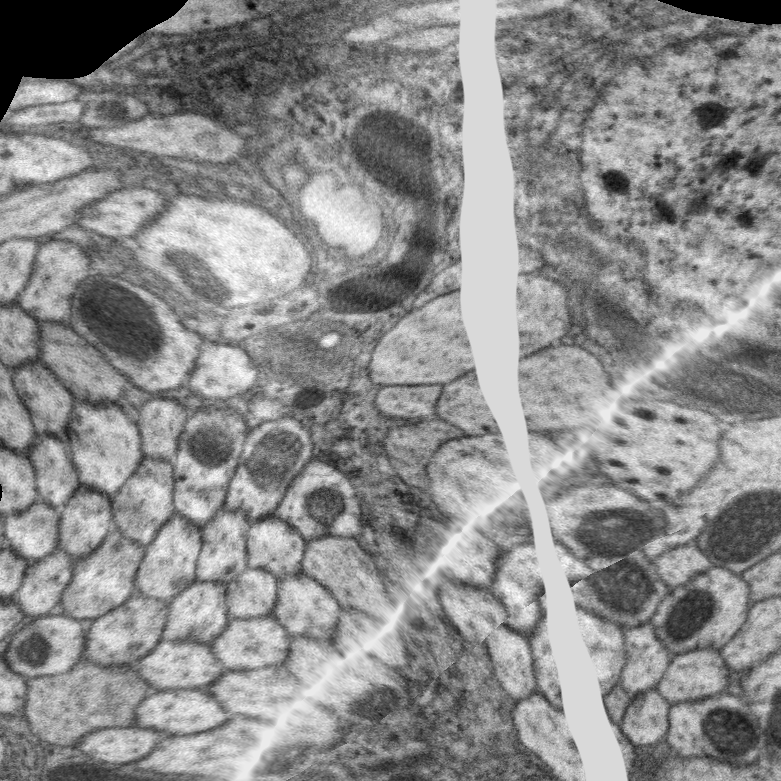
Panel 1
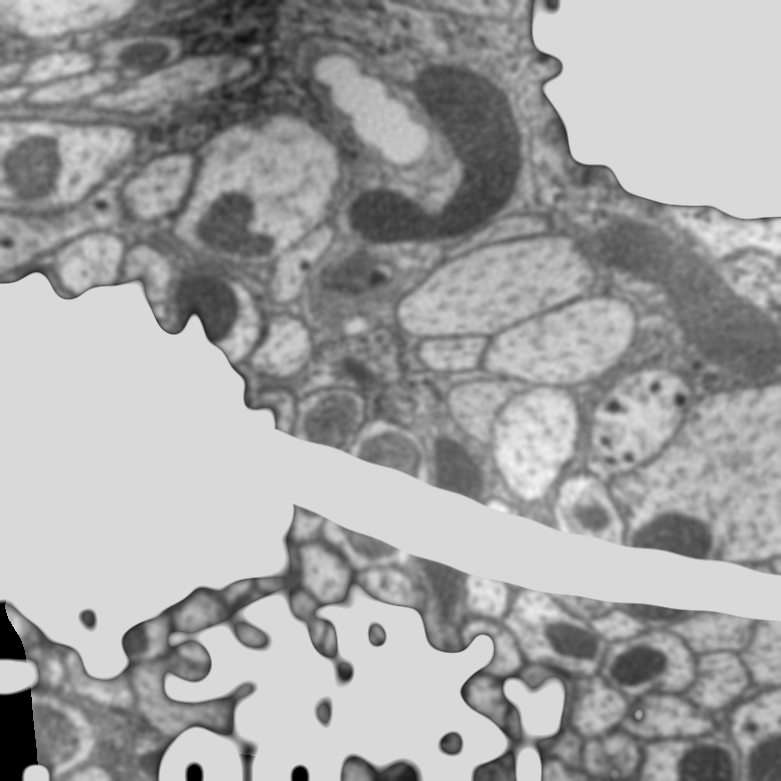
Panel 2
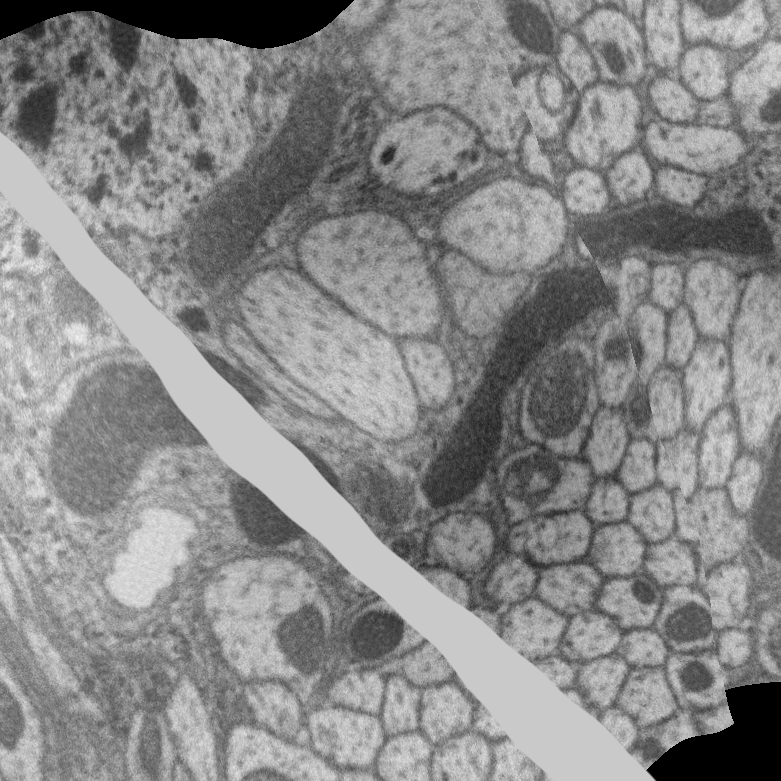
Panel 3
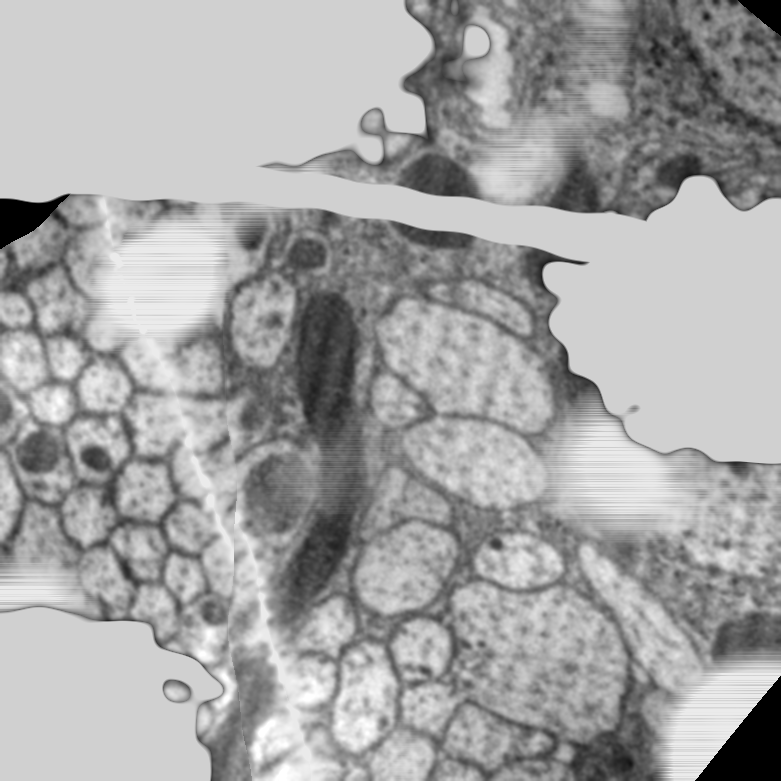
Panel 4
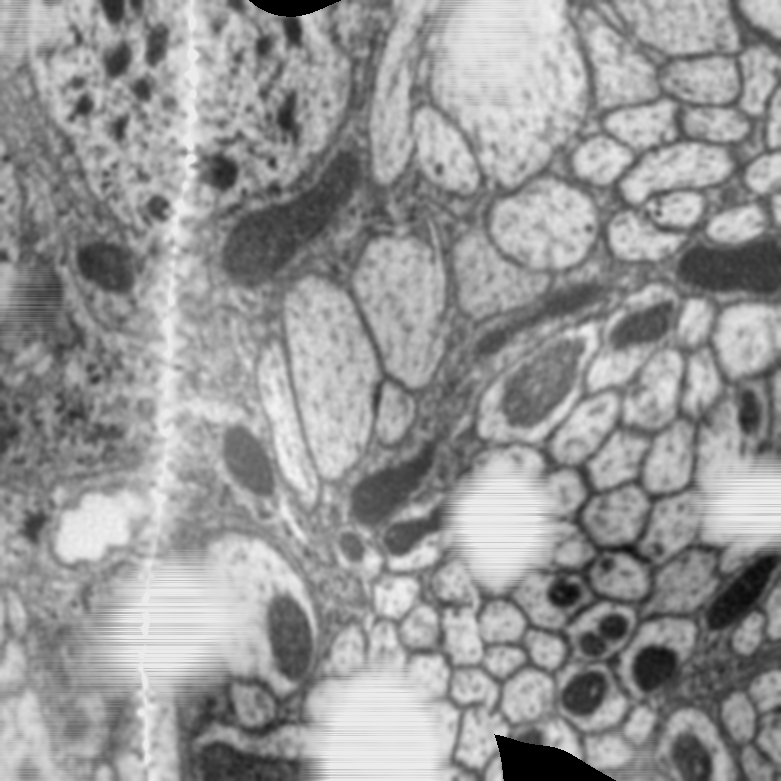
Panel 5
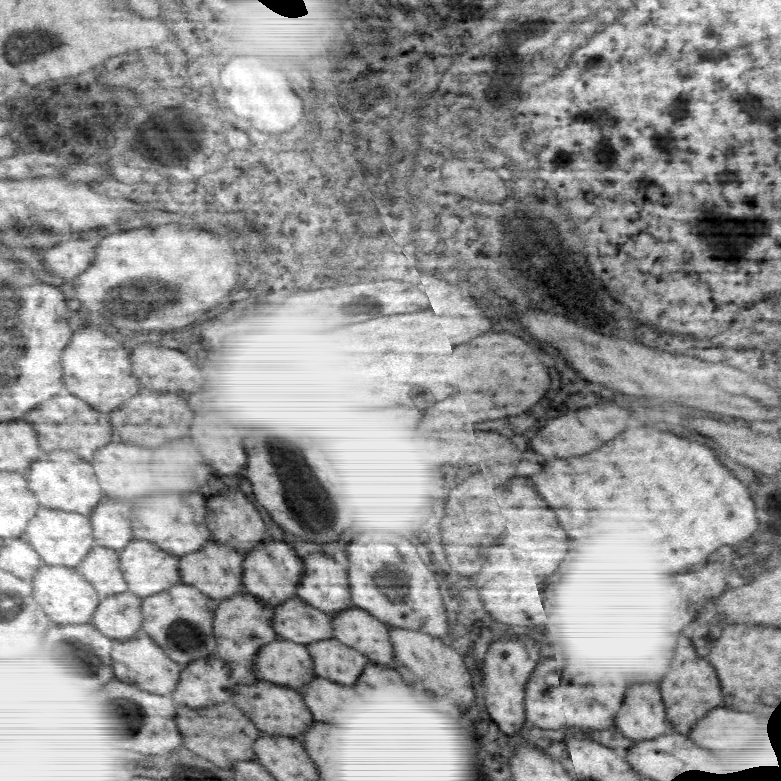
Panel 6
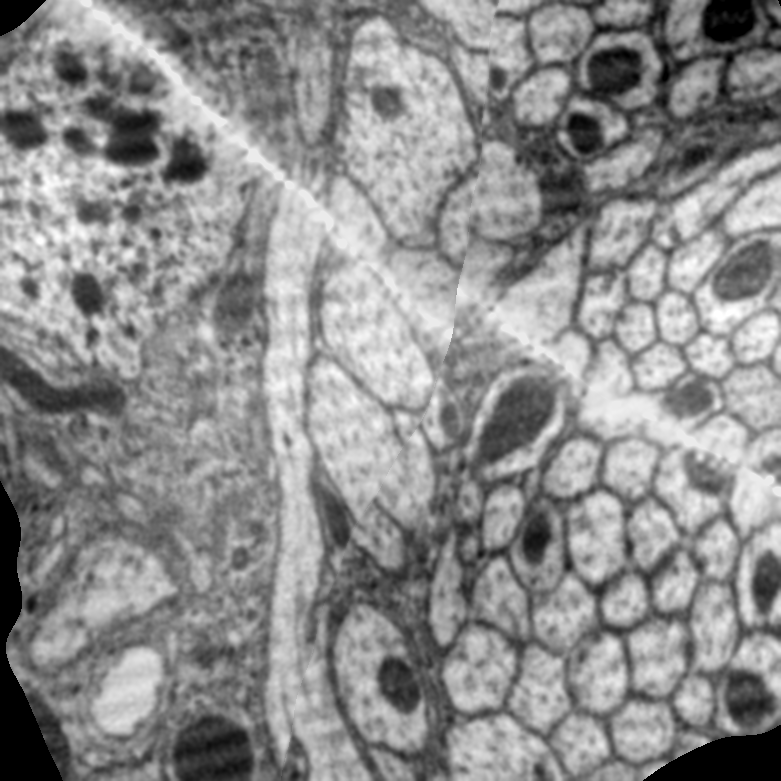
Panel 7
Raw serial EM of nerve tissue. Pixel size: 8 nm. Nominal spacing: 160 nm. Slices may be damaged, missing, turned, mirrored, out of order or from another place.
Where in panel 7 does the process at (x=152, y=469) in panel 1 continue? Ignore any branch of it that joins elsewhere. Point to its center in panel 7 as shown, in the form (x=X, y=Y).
(x=630, y=461)

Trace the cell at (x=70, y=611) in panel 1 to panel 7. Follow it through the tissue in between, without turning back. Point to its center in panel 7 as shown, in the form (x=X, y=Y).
(x=694, y=477)

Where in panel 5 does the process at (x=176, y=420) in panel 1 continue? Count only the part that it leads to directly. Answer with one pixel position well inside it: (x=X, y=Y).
(x=455, y=583)

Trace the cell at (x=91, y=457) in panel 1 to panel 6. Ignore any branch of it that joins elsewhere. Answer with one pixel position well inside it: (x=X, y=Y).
(x=176, y=521)

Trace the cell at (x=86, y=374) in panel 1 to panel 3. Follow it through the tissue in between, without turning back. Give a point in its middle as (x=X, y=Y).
(x=436, y=660)

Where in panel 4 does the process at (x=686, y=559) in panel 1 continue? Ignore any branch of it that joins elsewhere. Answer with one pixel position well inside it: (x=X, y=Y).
(x=429, y=708)

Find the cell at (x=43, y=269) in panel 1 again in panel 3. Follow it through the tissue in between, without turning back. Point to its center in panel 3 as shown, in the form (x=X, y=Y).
(x=363, y=690)

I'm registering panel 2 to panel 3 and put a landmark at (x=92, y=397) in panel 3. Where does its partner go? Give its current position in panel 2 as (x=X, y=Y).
(x=501, y=136)

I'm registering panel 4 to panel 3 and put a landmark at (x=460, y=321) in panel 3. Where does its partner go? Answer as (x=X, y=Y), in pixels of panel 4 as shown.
(x=407, y=466)

